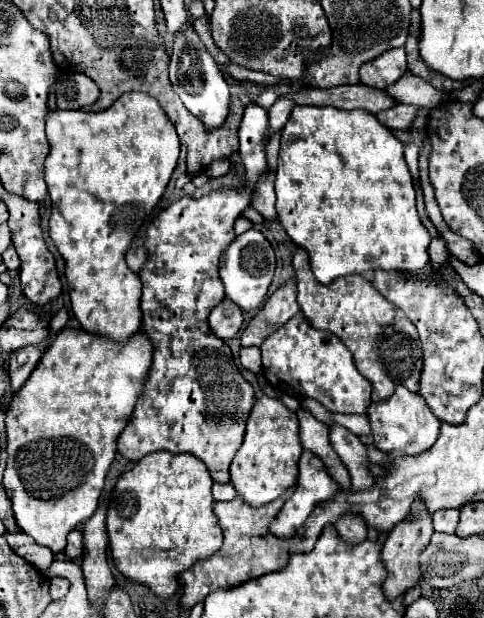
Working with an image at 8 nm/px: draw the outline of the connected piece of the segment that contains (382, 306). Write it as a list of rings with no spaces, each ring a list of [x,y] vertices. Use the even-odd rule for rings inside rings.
[[[302,249],[296,251],[292,265],[296,273],[298,305],[302,313],[314,329],[330,331],[342,339],[342,343],[352,353],[360,375],[372,383],[372,401],[386,401],[388,397],[392,397],[398,385],[404,385],[408,391],[418,393],[420,373],[424,367],[424,351],[416,327],[402,313],[402,309],[376,293],[370,281],[362,279],[360,275],[338,277],[330,285],[322,285],[314,277],[308,255]]]

